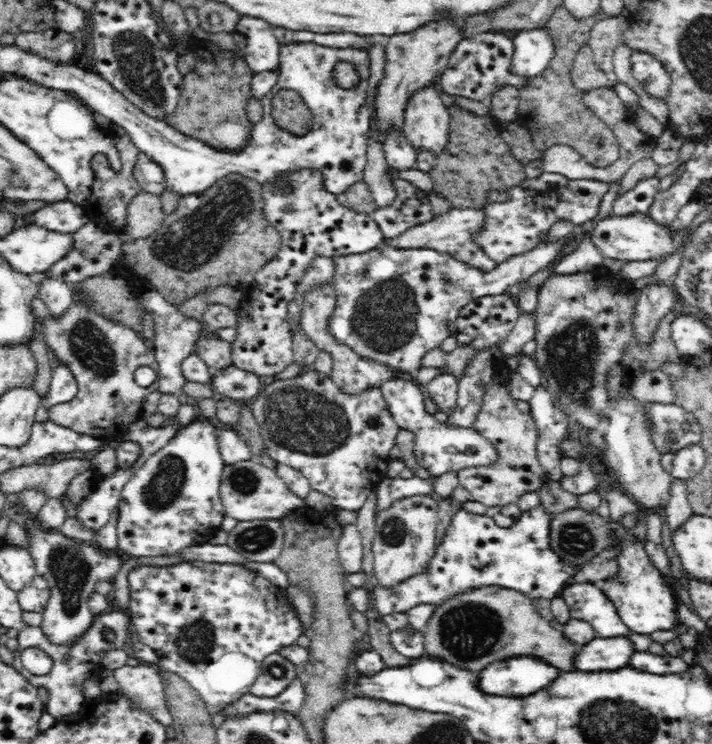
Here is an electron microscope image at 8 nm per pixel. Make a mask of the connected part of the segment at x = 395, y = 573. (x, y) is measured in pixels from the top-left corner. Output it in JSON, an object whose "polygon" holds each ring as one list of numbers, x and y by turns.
{"polygon":[[416,495,394,499,386,508,380,509,375,516,375,534,372,542,373,580,384,588,392,588,428,568,428,562,435,556,437,501,430,495]]}

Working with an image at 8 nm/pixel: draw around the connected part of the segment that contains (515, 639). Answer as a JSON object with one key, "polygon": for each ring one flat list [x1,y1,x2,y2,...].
{"polygon":[[482,586,456,593,433,608,423,631,425,655,470,671,510,656,536,656,546,662,552,660,554,668,572,671,568,668,572,668,572,656,577,656,580,645,548,626,534,608,532,599,509,588]]}

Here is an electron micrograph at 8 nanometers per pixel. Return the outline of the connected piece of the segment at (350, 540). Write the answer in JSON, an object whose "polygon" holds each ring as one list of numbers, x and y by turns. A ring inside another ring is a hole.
{"polygon":[[352,523,343,526,342,534,338,540,337,551,339,562,346,574,361,572,364,550,362,549,362,537,356,524]]}

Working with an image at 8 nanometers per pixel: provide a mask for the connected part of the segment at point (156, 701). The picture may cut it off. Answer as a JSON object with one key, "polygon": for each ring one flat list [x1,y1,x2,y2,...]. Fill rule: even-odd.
{"polygon":[[141,662,138,666,122,666,112,672,114,683,134,699,141,708,151,710,156,721,166,727,174,726,158,667]]}

